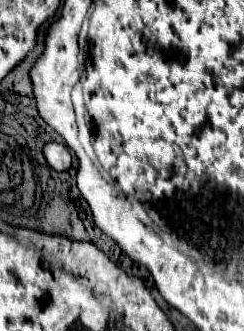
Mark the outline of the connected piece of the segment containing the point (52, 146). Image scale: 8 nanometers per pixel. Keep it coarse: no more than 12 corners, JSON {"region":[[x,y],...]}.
{"region":[[46,142],[46,162],[58,172],[72,166],[72,156],[64,144]]}

